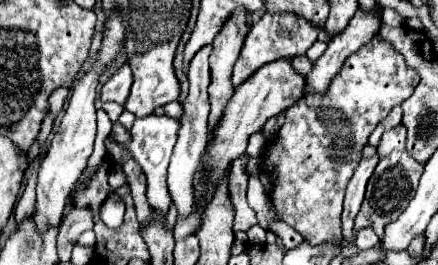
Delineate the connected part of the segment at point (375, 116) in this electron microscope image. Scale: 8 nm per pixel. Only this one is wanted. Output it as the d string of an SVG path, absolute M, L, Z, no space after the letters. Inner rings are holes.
M379 32L363 44L355 54L351 54L339 76L331 82L331 88L323 96L307 94L297 104L293 104L287 110L285 124L279 130L277 138L265 146L265 152L261 156L263 168L269 170L275 178L275 190L273 190L273 208L277 210L279 218L287 222L291 228L295 228L311 246L317 244L341 244L341 206L343 206L343 192L347 186L347 180L351 180L355 166L361 160L361 150L373 132L373 128L389 114L389 110L403 100L407 100L413 92L413 88L419 82L419 74L409 68L403 60L403 56L387 42L379 38Z

